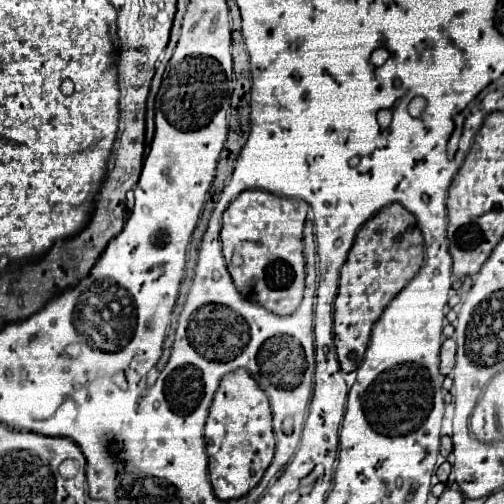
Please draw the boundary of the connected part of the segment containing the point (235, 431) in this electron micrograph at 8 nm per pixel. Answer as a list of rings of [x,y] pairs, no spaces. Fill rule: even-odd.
[[[234,370],[226,374],[216,390],[206,420],[206,452],[210,484],[216,498],[234,500],[248,494],[264,476],[274,456],[274,434],[270,404],[246,370]]]

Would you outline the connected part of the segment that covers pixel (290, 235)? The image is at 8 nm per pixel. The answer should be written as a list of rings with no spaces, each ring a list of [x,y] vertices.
[[[246,190],[226,210],[222,222],[222,246],[228,272],[240,294],[258,302],[266,310],[286,316],[292,314],[304,294],[306,262],[302,256],[302,228],[308,204],[304,200],[282,198],[270,192]]]

